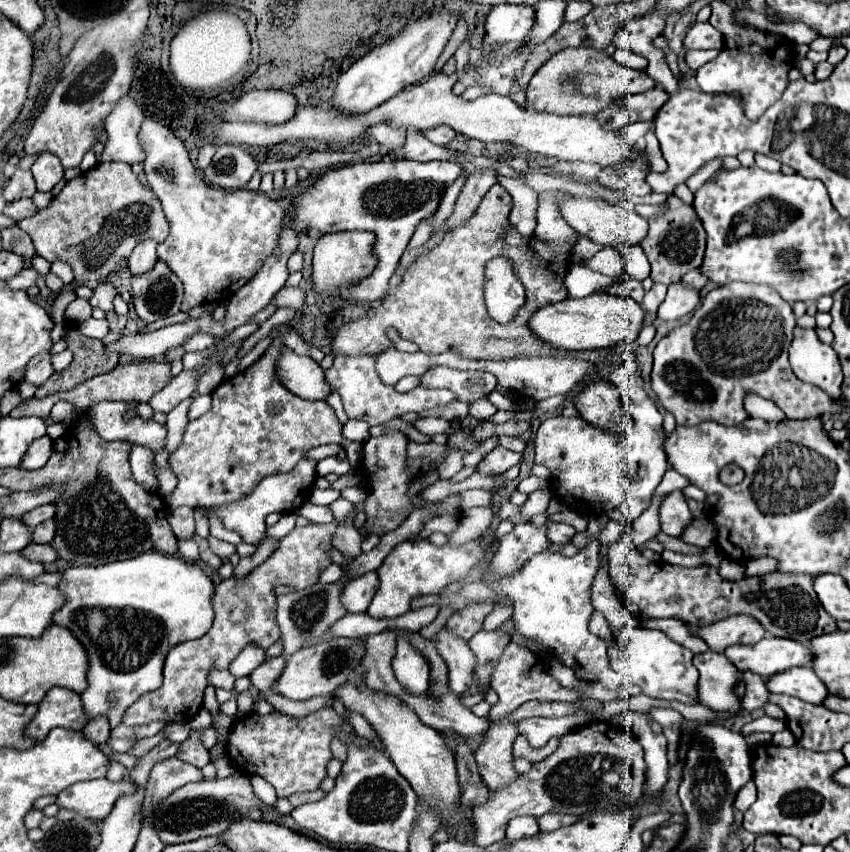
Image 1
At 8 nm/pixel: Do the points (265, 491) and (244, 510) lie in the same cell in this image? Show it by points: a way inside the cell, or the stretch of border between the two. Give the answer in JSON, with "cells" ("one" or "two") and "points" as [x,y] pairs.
{"cells":"one","points":[[253,500]]}

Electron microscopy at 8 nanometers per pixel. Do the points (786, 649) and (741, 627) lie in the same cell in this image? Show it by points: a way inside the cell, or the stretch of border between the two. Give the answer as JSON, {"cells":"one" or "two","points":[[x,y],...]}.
{"cells":"two","points":[[724,653],[726,648],[730,646],[757,644],[768,634]]}

